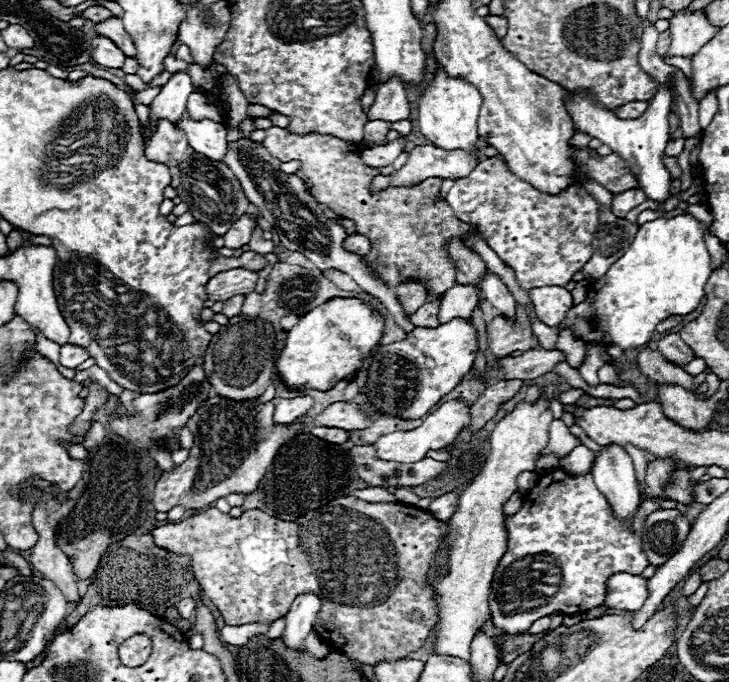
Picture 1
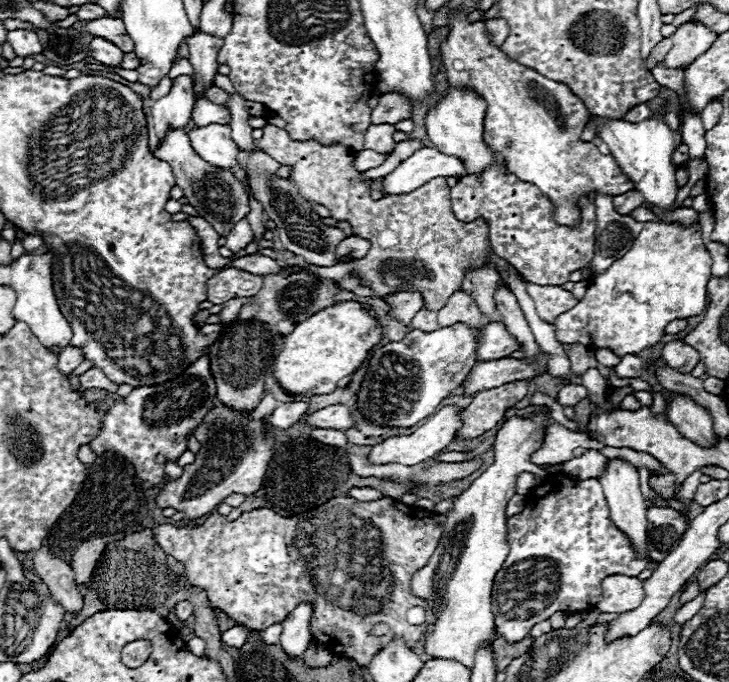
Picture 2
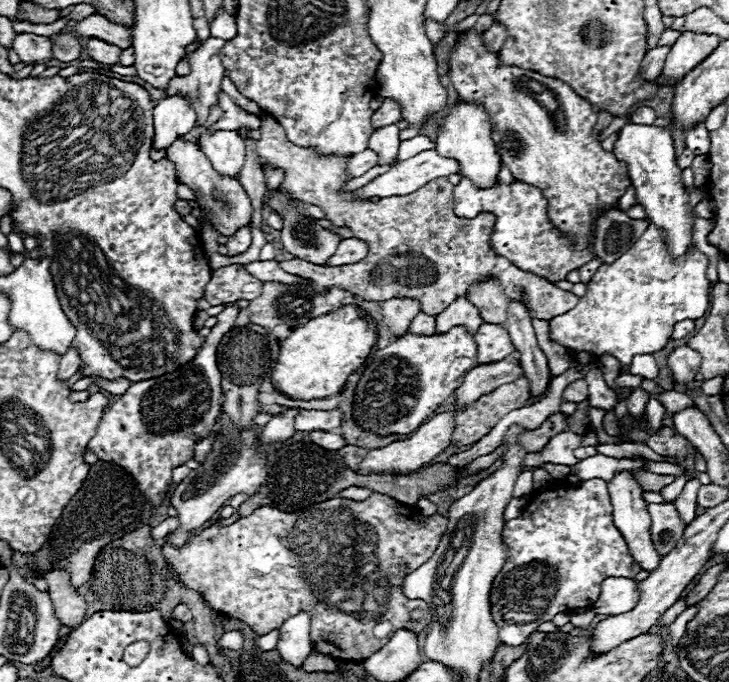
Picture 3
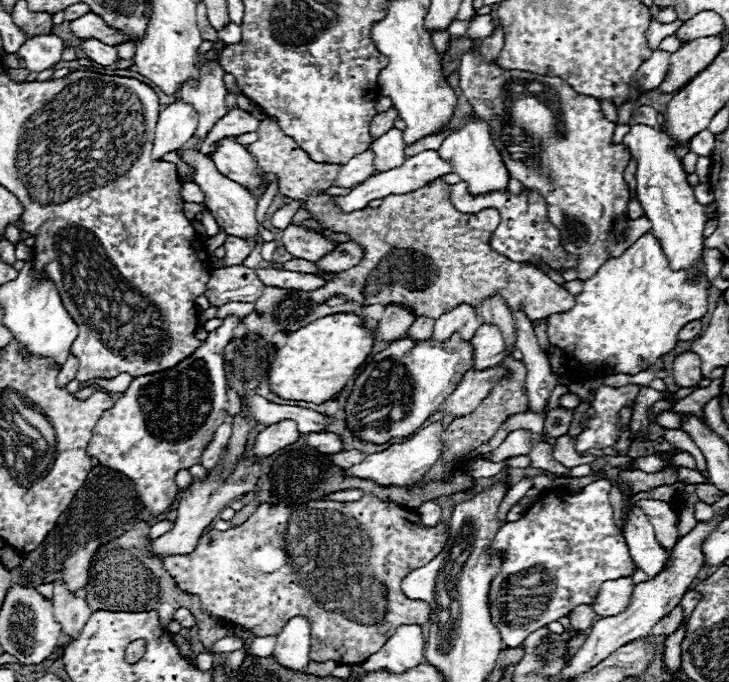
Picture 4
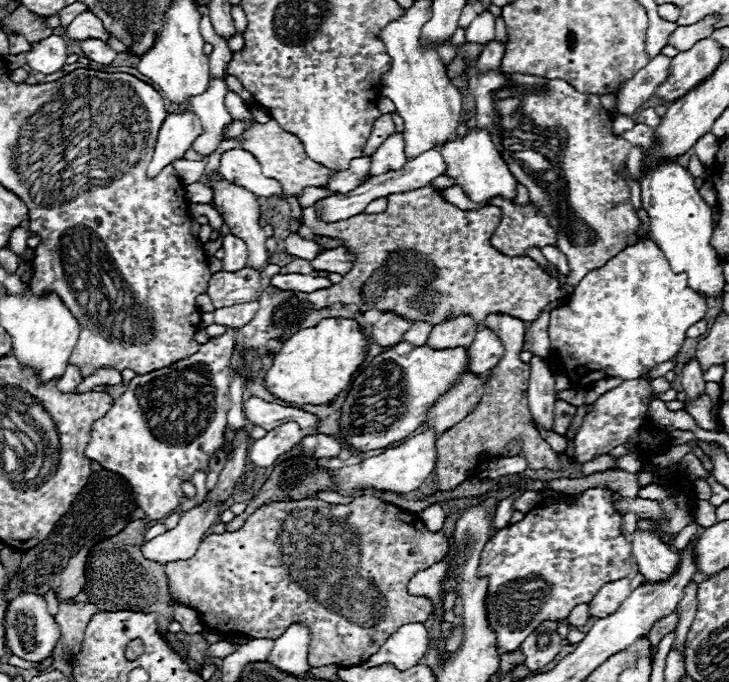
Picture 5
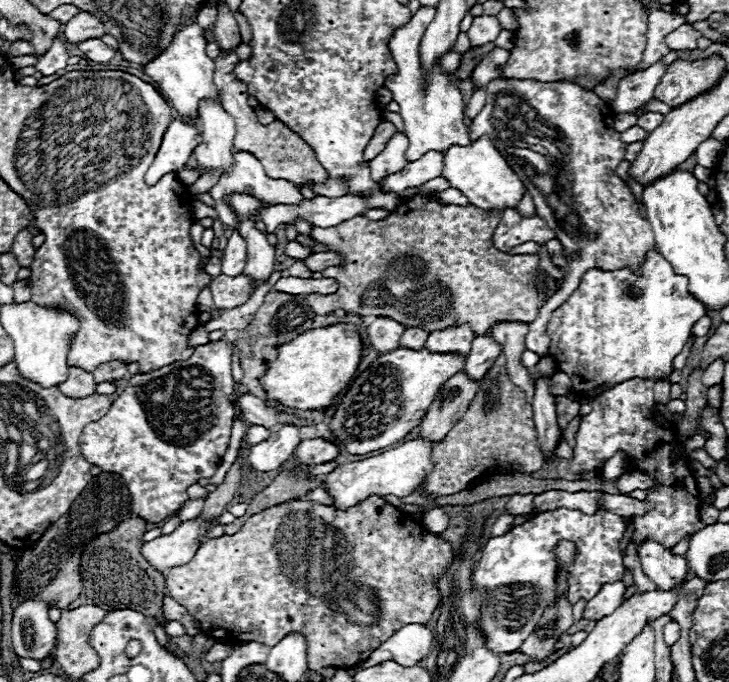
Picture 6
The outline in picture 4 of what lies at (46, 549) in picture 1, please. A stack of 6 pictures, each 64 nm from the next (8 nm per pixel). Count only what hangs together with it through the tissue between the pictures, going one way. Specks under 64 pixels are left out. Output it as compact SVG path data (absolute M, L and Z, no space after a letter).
M56 580L52 602L54 602L54 618L62 626L62 632L68 634L70 640L78 638L86 620L92 616L92 610L86 604L86 600L76 598L72 592L64 588L64 584L60 584L60 580Z

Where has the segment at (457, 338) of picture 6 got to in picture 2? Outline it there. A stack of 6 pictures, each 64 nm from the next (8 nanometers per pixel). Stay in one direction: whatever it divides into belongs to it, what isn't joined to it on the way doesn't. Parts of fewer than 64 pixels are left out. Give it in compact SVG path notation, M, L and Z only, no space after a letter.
M460 290L460 292L452 294L448 304L438 312L438 326L446 328L452 324L464 322L470 328L478 328L480 318L482 318L480 308L474 304L474 300L468 296L468 292Z

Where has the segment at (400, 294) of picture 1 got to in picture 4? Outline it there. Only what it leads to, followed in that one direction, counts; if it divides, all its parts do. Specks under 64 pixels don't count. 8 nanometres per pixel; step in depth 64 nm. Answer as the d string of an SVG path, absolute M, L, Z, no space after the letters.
M400 306L384 308L384 314L378 322L378 328L374 330L374 336L376 340L382 340L382 342L400 340L406 336L412 322L414 322L414 316L412 312L408 312L408 308L400 308Z

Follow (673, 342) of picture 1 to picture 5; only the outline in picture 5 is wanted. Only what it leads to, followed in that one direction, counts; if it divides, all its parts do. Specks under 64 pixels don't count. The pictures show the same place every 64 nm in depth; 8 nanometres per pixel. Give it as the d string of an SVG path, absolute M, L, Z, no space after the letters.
M692 360L692 362L688 362L688 364L682 368L682 372L680 372L680 382L682 382L682 388L684 388L686 396L688 396L688 400L694 400L694 398L698 398L698 396L704 394L706 382L704 382L702 374L704 374L704 372L702 372L698 360Z

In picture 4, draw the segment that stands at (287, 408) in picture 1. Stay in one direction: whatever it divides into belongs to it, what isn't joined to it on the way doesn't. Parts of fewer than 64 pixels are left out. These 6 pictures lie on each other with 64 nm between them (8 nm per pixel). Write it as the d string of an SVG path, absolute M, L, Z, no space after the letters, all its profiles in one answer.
M282 420L270 428L266 428L264 432L260 432L252 444L252 456L256 460L264 460L270 458L274 452L294 444L300 438L298 426L294 420Z

